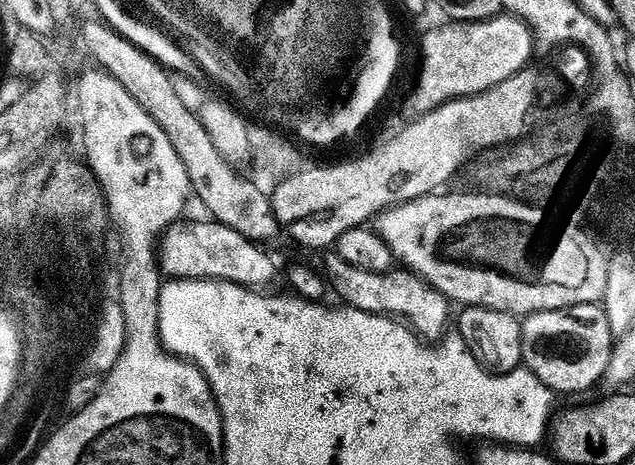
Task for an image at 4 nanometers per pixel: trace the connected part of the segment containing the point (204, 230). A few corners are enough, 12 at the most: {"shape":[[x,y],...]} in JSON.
{"shape":[[214,220],[172,223],[158,243],[171,280],[267,288],[262,245]]}

